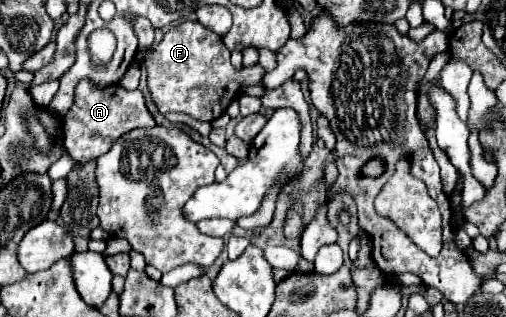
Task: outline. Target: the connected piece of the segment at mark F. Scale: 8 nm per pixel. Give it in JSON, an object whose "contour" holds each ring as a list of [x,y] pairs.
{"contour":[[[184,21],[172,27],[156,49],[144,55],[144,61],[148,67],[148,87],[158,109],[162,113],[188,113],[200,121],[220,117],[244,85],[260,85],[264,75],[258,65],[236,71],[230,63],[230,51],[224,47],[222,37],[202,27],[198,21]]]}

